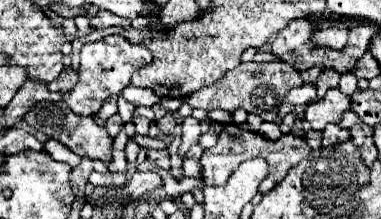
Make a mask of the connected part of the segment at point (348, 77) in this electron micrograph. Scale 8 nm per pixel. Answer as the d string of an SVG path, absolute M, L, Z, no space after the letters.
M344 73L340 77L340 87L338 87L342 93L346 93L348 97L352 97L352 93L358 89L358 79L354 73Z

